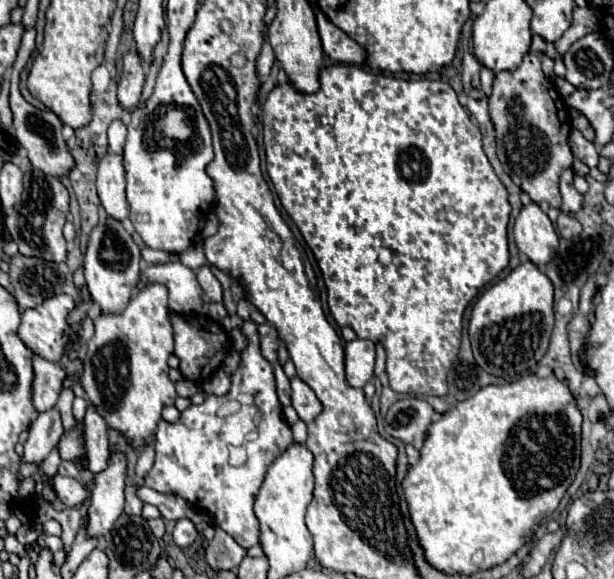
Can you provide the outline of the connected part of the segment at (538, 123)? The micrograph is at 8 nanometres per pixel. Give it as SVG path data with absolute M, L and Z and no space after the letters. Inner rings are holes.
M529 52L517 70L495 76L489 114L497 130L497 156L505 172L535 204L545 202L551 208L559 208L559 178L563 170L573 166L569 148L571 122L563 100L559 100L557 90L545 78L535 52Z

